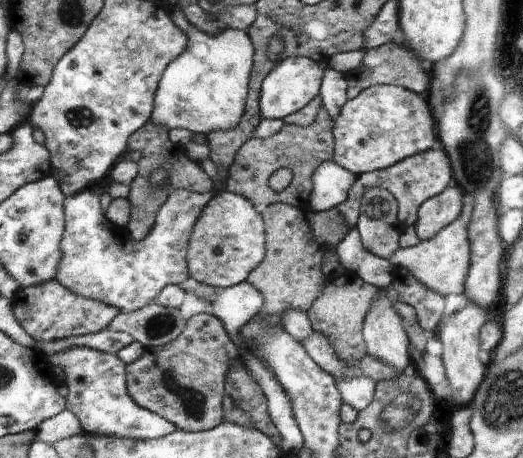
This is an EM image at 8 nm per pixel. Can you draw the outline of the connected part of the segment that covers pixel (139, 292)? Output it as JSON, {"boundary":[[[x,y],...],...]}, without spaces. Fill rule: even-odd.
{"boundary":[[[93,186],[66,196],[65,232],[56,280],[70,292],[125,312],[139,310],[154,302],[159,291],[168,284],[184,286],[190,283],[187,266],[189,237],[195,221],[213,195],[214,191],[197,194],[190,190],[169,190],[168,199],[158,210],[153,229],[141,242],[130,235],[127,226],[119,226],[102,214]]]}

